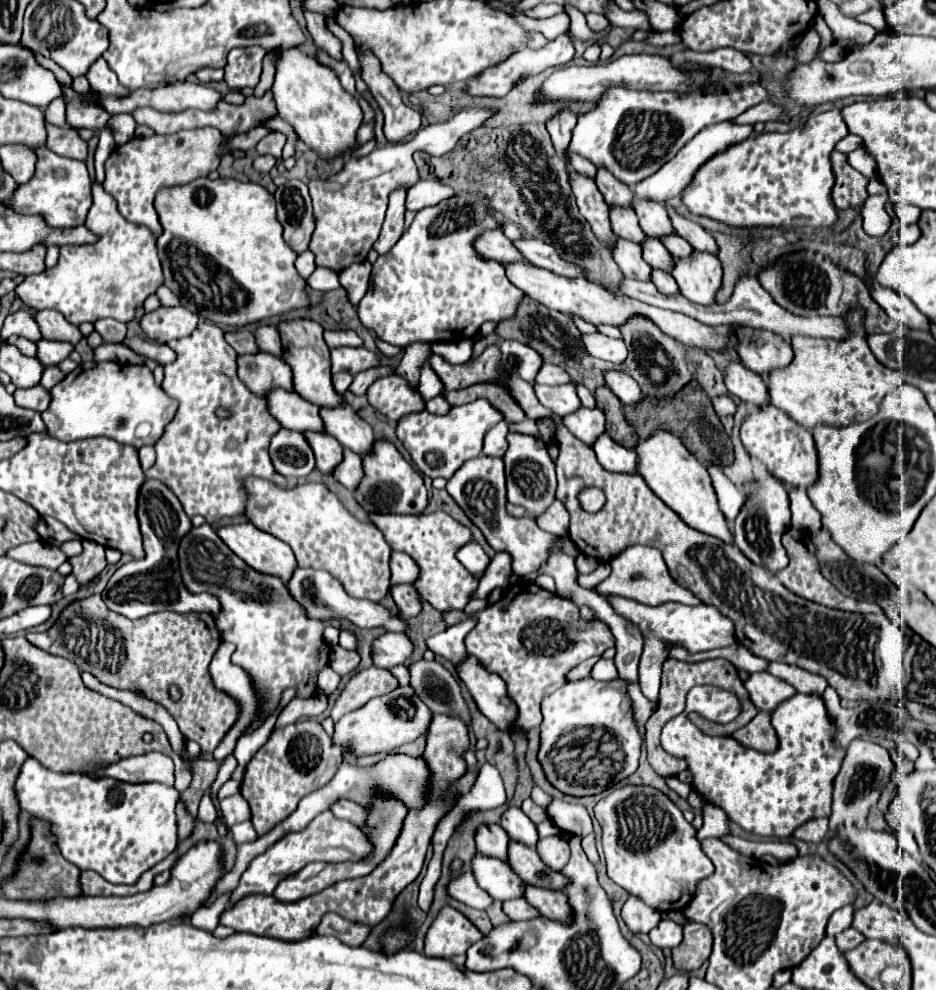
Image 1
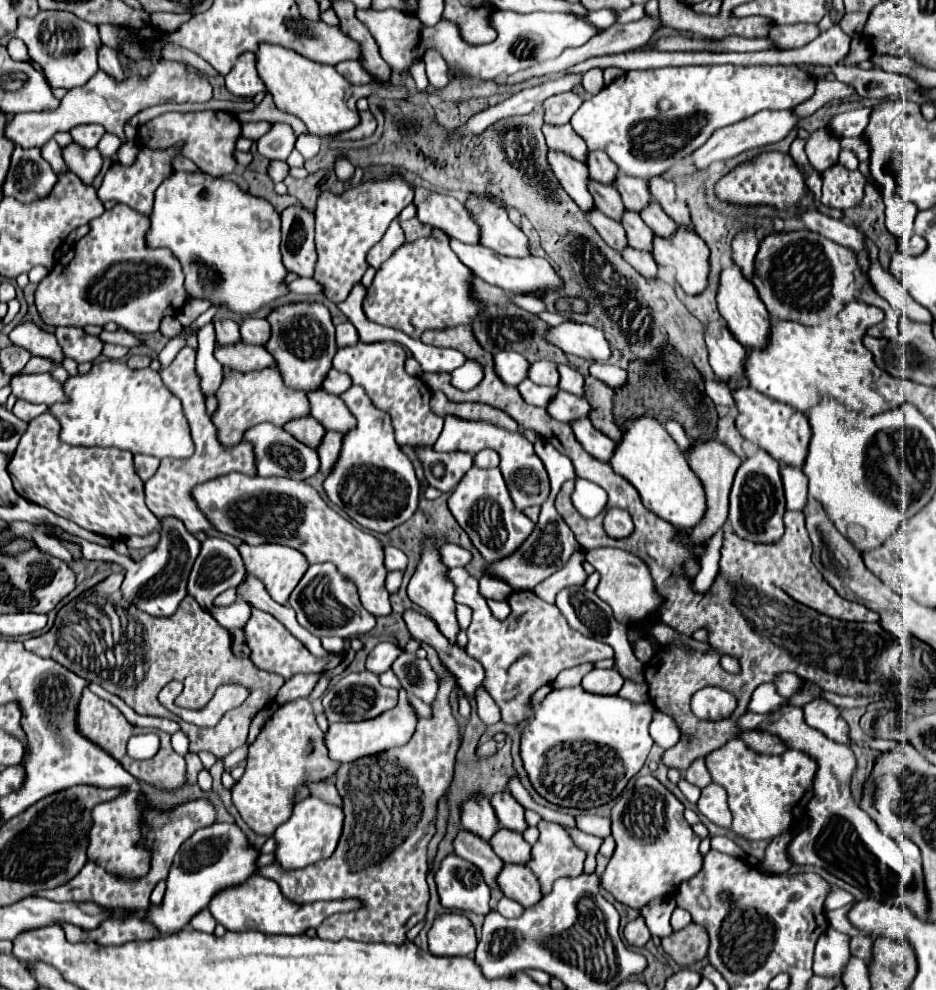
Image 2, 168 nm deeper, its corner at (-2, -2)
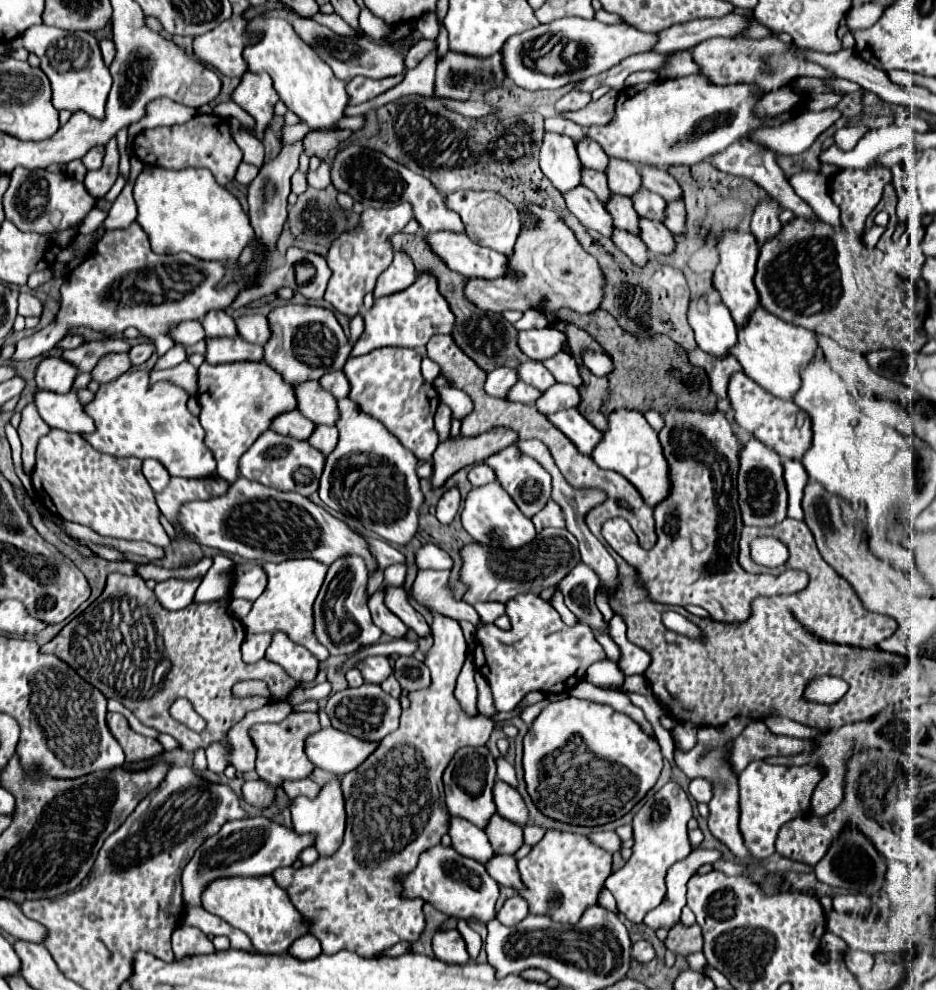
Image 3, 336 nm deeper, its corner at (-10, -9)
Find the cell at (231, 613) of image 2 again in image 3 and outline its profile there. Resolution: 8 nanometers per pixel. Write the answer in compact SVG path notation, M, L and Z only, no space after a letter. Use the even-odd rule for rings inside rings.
M286 559L282 563L260 563L268 575L266 591L260 599L254 601L250 613L242 619L246 633L286 633L294 643L304 645L310 653L314 653L322 663L328 659L328 649L318 643L312 633L312 603L322 587L326 565L314 559Z

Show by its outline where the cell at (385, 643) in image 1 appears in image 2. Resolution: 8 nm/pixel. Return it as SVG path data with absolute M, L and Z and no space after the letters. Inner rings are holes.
M382 642L378 644L366 658L366 670L374 672L374 674L382 674L386 670L390 670L392 662L400 656L400 648L396 644L390 642Z

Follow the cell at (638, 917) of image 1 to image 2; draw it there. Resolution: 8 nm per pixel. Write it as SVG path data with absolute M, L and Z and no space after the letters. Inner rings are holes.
M638 916L636 920L632 920L626 928L624 928L624 938L630 946L642 948L648 940L650 940L650 930L646 928L646 922Z

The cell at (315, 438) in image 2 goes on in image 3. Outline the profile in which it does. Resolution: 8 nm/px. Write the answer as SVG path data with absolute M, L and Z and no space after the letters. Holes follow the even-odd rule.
M284 413L282 417L276 417L274 419L274 429L276 433L282 433L282 435L288 435L288 437L294 437L294 439L300 439L300 441L308 441L310 435L314 433L316 425L312 421L308 421L302 413Z

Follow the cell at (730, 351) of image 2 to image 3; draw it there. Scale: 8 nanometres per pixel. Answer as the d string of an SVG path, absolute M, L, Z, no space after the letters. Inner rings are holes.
M698 297L694 301L690 301L690 309L688 309L688 321L696 333L696 341L698 347L712 355L712 357L726 357L730 355L730 347L734 347L738 343L738 327L730 317L730 311L726 309L726 305L722 301L714 301L714 297Z

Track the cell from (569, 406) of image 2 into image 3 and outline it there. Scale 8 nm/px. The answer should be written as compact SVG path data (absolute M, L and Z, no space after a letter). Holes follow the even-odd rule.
M562 383L552 385L536 401L538 411L544 413L544 415L562 411L562 409L570 409L570 407L578 407L578 405L580 405L580 393L578 393L578 389L574 389L572 385L562 385Z

